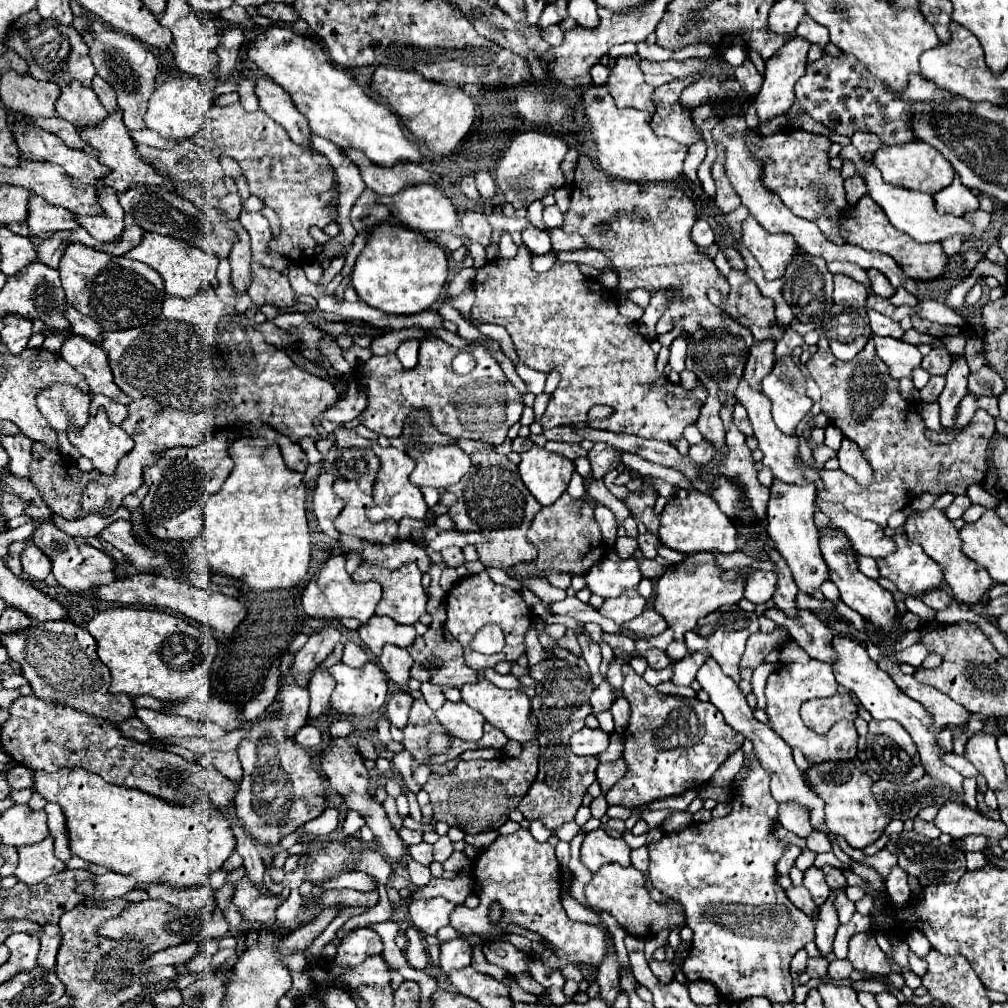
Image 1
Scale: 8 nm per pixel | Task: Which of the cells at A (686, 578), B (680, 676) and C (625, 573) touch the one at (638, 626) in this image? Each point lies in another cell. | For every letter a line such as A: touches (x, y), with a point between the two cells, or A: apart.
A: touches (661, 617)
B: apart
C: apart

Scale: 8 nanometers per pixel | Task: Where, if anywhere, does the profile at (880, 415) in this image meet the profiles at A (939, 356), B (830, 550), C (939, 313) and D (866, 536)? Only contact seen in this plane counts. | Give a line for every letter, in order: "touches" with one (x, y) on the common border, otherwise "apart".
A: apart
B: apart
C: apart
D: touches (851, 511)

